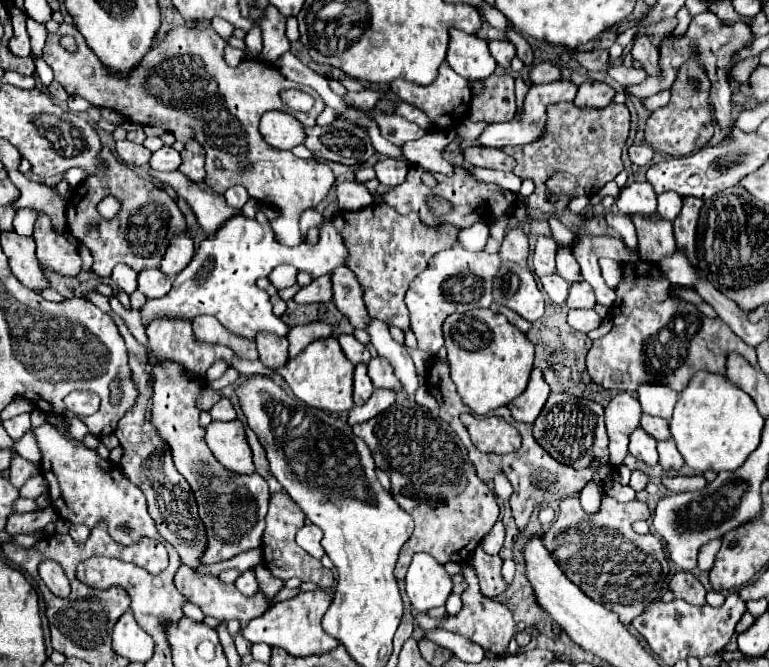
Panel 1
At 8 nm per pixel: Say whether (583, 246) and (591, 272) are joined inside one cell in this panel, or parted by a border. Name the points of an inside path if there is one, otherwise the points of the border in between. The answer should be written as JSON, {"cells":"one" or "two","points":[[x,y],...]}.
{"cells":"one","points":[[587,267]]}

